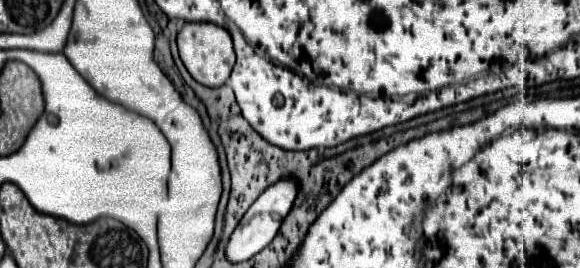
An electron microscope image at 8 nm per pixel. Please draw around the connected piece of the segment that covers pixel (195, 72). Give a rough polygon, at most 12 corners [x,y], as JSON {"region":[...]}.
{"region":[[186,23],[176,41],[198,83],[220,87],[234,67],[224,27]]}

